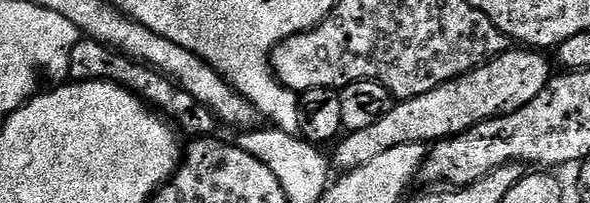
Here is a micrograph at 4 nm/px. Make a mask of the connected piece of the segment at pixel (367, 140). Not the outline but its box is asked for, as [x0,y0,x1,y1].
[334,47,553,171]

